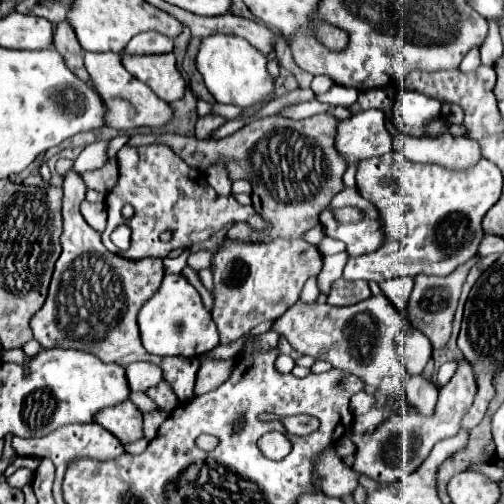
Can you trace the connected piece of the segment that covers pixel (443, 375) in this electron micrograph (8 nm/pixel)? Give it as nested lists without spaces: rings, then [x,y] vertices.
[[[448,360],[444,363],[437,374],[437,382],[440,386],[449,382],[450,378],[454,375],[458,367],[457,360]]]

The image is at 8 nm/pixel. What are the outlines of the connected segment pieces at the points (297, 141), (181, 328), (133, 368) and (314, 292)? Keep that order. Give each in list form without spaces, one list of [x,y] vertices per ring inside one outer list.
[[[280,114],[258,118],[238,132],[234,132],[228,138],[220,140],[198,140],[188,136],[176,136],[176,134],[136,134],[130,138],[130,146],[143,146],[153,143],[160,143],[174,150],[182,160],[186,160],[188,166],[194,166],[196,170],[206,170],[212,164],[224,164],[228,170],[230,180],[248,180],[252,184],[252,204],[254,208],[272,224],[272,230],[268,232],[255,231],[246,223],[236,223],[227,233],[226,237],[231,240],[242,242],[268,242],[270,238],[290,238],[300,240],[310,228],[318,224],[318,214],[324,210],[332,196],[344,190],[344,170],[346,160],[342,160],[342,154],[336,152],[336,132],[338,124],[342,120],[336,120],[330,114],[316,114],[304,120],[290,120]]]
[[[182,274],[164,276],[160,290],[140,308],[138,326],[140,326],[140,336],[142,336],[144,348],[156,356],[190,358],[190,354],[202,354],[202,350],[212,350],[220,344],[216,326],[214,326],[210,314],[204,310],[198,290]]]
[[[134,362],[126,366],[126,378],[132,392],[146,392],[148,388],[158,386],[158,382],[164,380],[164,372],[154,364]]]
[[[312,278],[312,280],[308,280],[308,282],[304,284],[304,290],[302,290],[302,294],[300,294],[300,302],[312,304],[312,302],[318,300],[318,296],[320,296],[320,292],[318,292],[318,288],[316,288],[316,278]]]

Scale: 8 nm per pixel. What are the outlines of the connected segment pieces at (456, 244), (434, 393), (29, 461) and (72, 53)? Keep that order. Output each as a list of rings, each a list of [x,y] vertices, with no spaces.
[[[392,150],[382,158],[360,162],[356,188],[366,200],[376,204],[386,242],[366,256],[350,256],[344,266],[344,280],[382,282],[420,272],[448,276],[478,252],[478,244],[484,238],[482,218],[502,194],[502,174],[486,158],[466,172],[454,172],[442,166],[410,162],[398,150]]]
[[[406,374],[404,382],[406,382],[406,390],[408,390],[408,400],[416,406],[418,414],[432,416],[439,392],[433,381],[424,380],[420,374],[416,374],[416,376]]]
[[[16,456],[10,464],[8,464],[8,468],[6,468],[6,476],[10,476],[10,474],[14,474],[14,470],[18,470],[18,468],[30,468],[30,470],[36,470],[38,468],[38,458],[32,458],[32,456]]]
[[[64,20],[56,24],[56,36],[54,36],[54,48],[64,56],[70,70],[74,70],[82,80],[88,80],[84,62],[82,62],[82,46],[74,34],[74,28]]]

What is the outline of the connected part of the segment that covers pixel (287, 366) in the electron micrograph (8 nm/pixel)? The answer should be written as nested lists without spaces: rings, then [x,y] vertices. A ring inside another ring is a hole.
[[[280,354],[274,364],[276,364],[274,368],[276,368],[280,374],[286,374],[286,372],[292,372],[292,368],[294,368],[294,358],[288,356],[288,354]]]

